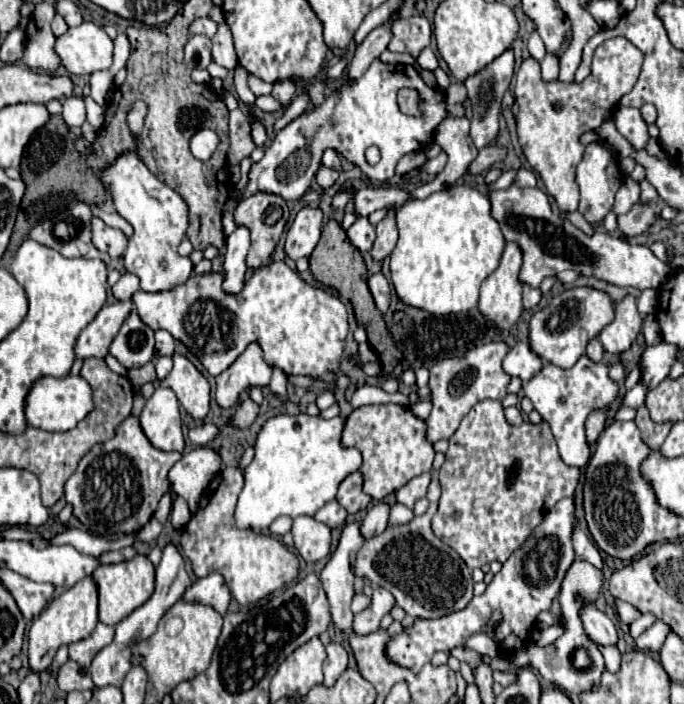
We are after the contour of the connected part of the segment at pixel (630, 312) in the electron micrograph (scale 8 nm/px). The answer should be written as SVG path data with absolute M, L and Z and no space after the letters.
M625 296L615 308L615 320L605 326L599 334L599 342L609 354L623 354L631 348L637 334L641 332L641 314L633 296Z

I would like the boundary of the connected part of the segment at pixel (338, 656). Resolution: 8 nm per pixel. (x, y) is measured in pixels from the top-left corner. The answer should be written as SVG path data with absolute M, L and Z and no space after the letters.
M331 642L331 644L327 646L327 660L323 662L323 674L325 674L323 684L325 684L325 686L335 684L335 680L337 680L345 670L347 670L347 650L345 650L341 644Z

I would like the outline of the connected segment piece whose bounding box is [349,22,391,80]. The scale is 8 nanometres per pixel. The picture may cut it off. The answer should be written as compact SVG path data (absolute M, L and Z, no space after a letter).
M387 22L375 30L371 30L369 36L357 46L353 60L349 62L349 80L357 80L359 76L363 76L363 72L369 68L369 64L387 50L389 40L391 40L391 30L389 30Z

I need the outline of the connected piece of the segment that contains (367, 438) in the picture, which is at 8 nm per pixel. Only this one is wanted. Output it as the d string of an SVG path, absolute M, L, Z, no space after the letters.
M381 404L353 410L345 422L341 444L345 448L357 448L363 454L363 464L359 468L363 476L363 492L375 500L383 500L391 492L397 492L411 478L429 472L435 450L427 442L425 434L425 422L413 416L413 412L405 406Z

